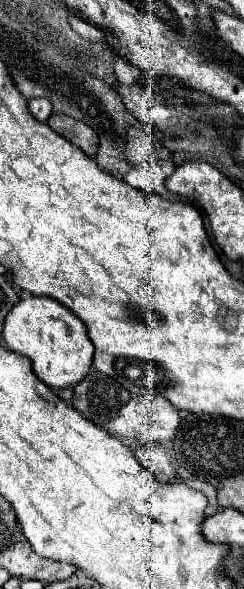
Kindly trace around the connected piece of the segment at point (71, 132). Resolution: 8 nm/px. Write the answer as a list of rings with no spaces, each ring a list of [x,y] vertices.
[[[52,113],[50,119],[48,119],[48,125],[56,133],[66,137],[70,143],[80,147],[86,155],[90,155],[90,157],[96,155],[98,135],[86,123],[82,123],[78,119],[70,119],[68,115],[62,115],[62,113]]]

